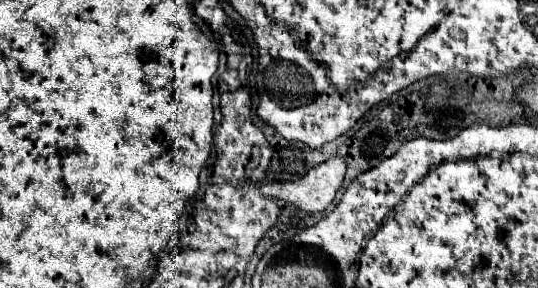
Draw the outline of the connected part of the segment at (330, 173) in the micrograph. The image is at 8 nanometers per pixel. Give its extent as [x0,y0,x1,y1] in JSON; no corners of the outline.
[261,157,347,215]

